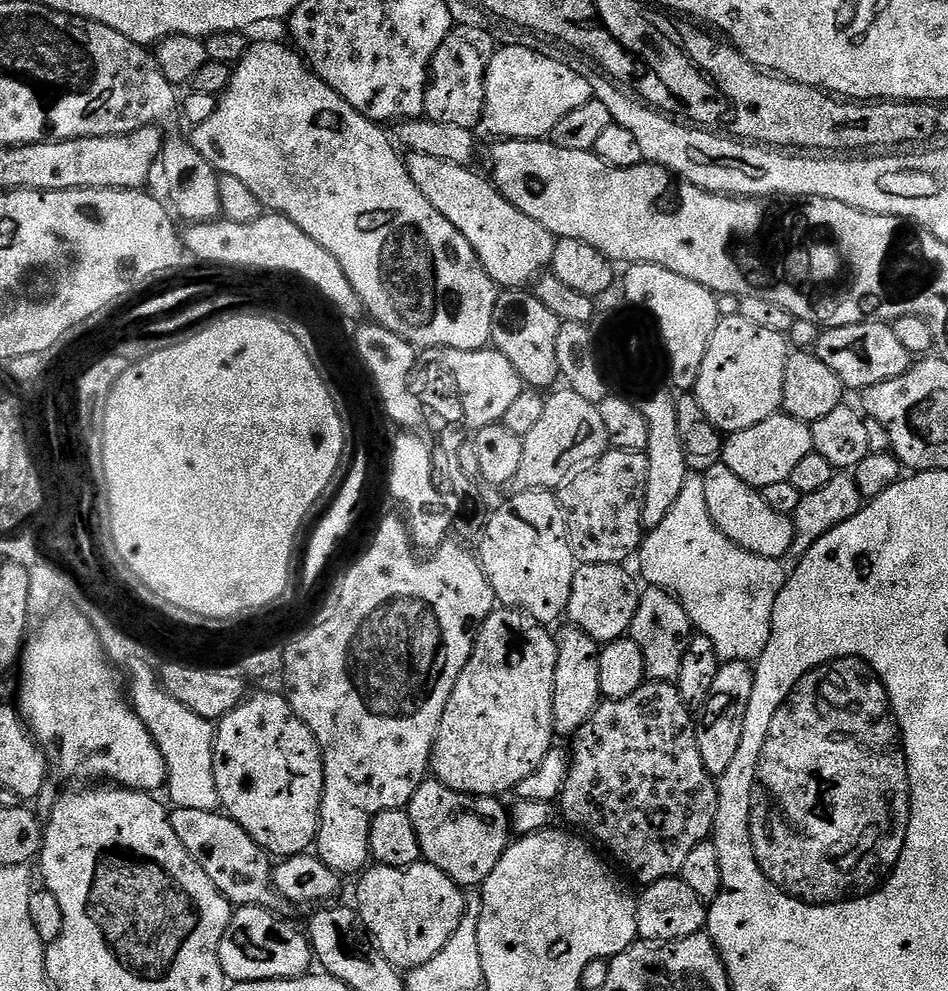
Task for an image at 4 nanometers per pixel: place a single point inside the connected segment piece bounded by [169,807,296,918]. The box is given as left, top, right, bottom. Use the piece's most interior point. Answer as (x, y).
(242, 870)

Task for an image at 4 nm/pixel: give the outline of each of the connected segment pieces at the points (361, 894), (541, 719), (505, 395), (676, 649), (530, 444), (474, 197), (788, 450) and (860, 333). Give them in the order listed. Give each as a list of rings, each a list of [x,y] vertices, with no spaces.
[[[421,862],[411,864],[409,868],[376,864],[369,867],[359,880],[360,885],[356,888],[356,908],[360,911],[360,920],[376,943],[373,944],[375,951],[381,952],[398,969],[411,970],[430,962],[430,958],[434,958],[434,954],[438,954],[438,950],[442,950],[442,946],[450,942],[450,934],[458,930],[464,917],[464,892],[460,885],[442,874],[442,870],[438,870],[433,864]]]
[[[500,606],[493,610],[485,618],[483,624],[480,625],[470,658],[466,662],[462,674],[458,674],[458,682],[454,686],[454,690],[444,707],[442,722],[438,726],[438,734],[432,747],[431,775],[435,779],[442,781],[446,786],[450,786],[450,790],[455,792],[469,792],[472,796],[494,796],[497,798],[503,797],[503,792],[511,793],[523,780],[530,778],[530,774],[534,774],[534,770],[540,767],[542,758],[546,758],[546,754],[554,746],[554,740],[552,740],[552,736],[554,737],[554,729],[552,727],[552,695],[554,694],[555,669],[556,641],[553,633],[545,625],[539,624],[530,614],[519,612],[517,608]]]
[[[489,346],[478,350],[454,350],[453,348],[437,348],[434,352],[435,359],[454,376],[461,395],[462,410],[464,411],[463,423],[469,429],[485,428],[491,424],[503,421],[506,410],[518,399],[518,394],[526,391],[526,385],[520,379],[518,370],[510,366],[506,354],[497,352]]]
[[[645,587],[640,594],[638,610],[632,619],[630,639],[638,642],[646,662],[646,677],[652,682],[672,682],[682,670],[682,658],[688,649],[694,629],[686,610],[671,592],[663,588]]]
[[[563,391],[545,399],[542,418],[524,436],[522,466],[518,466],[514,481],[517,489],[555,490],[574,469],[597,460],[610,447],[599,407],[582,398],[582,394]]]
[[[408,152],[406,163],[414,186],[470,242],[493,284],[504,290],[524,290],[551,265],[557,237],[542,222],[534,222],[534,218],[515,208],[487,175],[479,176],[471,172],[471,167],[417,152]]]
[[[777,414],[750,426],[750,430],[738,430],[724,440],[722,462],[742,478],[751,488],[763,489],[773,482],[786,482],[792,479],[798,462],[806,454],[814,451],[812,446],[812,429],[798,418]]]
[[[888,322],[823,329],[816,339],[814,351],[818,358],[822,358],[822,362],[826,362],[826,366],[830,366],[830,370],[834,370],[834,374],[838,374],[838,378],[848,390],[863,390],[878,386],[878,382],[898,378],[906,374],[914,363],[912,353],[906,350],[906,346],[902,346],[902,342],[898,342],[898,337]]]

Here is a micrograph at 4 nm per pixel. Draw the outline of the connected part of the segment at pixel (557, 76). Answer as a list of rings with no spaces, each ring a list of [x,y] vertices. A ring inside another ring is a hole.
[[[514,44],[506,48],[497,49],[492,56],[491,64],[487,68],[486,102],[484,103],[481,129],[496,136],[497,139],[543,139],[558,124],[559,119],[570,114],[572,110],[585,105],[593,99],[592,87],[580,74],[568,64],[560,63],[556,59],[546,58],[521,44]]]

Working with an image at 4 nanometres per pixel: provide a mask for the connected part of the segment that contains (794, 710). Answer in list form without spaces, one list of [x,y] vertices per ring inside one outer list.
[[[860,652],[828,656],[812,668],[804,668],[796,676],[796,684],[784,692],[784,700],[776,704],[764,744],[756,752],[756,768],[752,768],[748,848],[752,848],[756,872],[780,896],[788,896],[804,908],[844,908],[844,904],[872,900],[892,884],[892,876],[904,860],[908,832],[912,832],[912,808],[916,808],[916,792],[912,792],[908,736],[904,736],[904,720],[896,712],[892,688],[880,676],[880,668]]]

